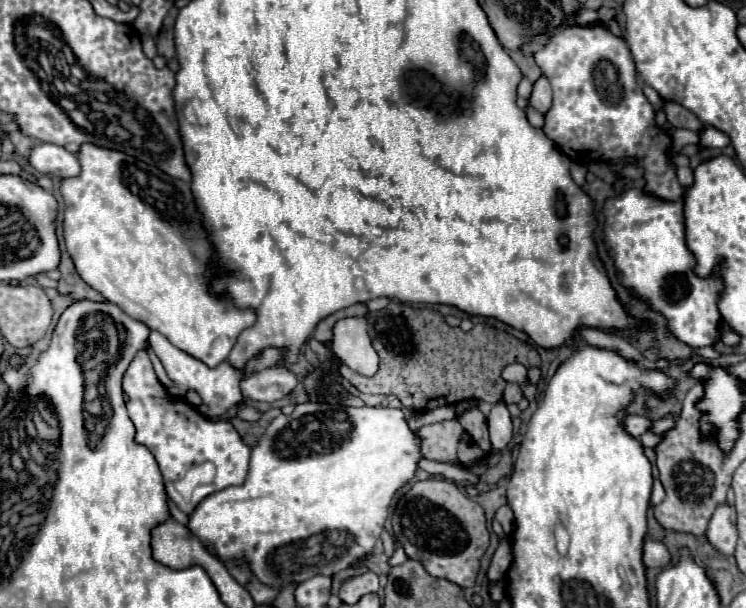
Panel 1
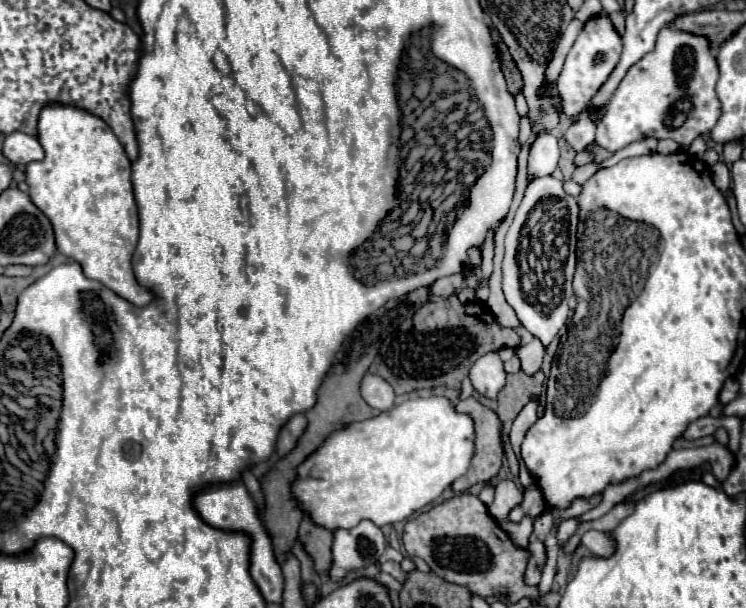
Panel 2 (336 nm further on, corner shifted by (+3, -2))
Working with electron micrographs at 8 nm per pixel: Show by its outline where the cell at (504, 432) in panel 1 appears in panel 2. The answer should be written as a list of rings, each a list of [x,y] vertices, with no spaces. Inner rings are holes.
[[[488,353],[480,357],[470,369],[470,381],[480,395],[496,399],[496,395],[502,391],[506,383],[506,371],[498,353]]]

